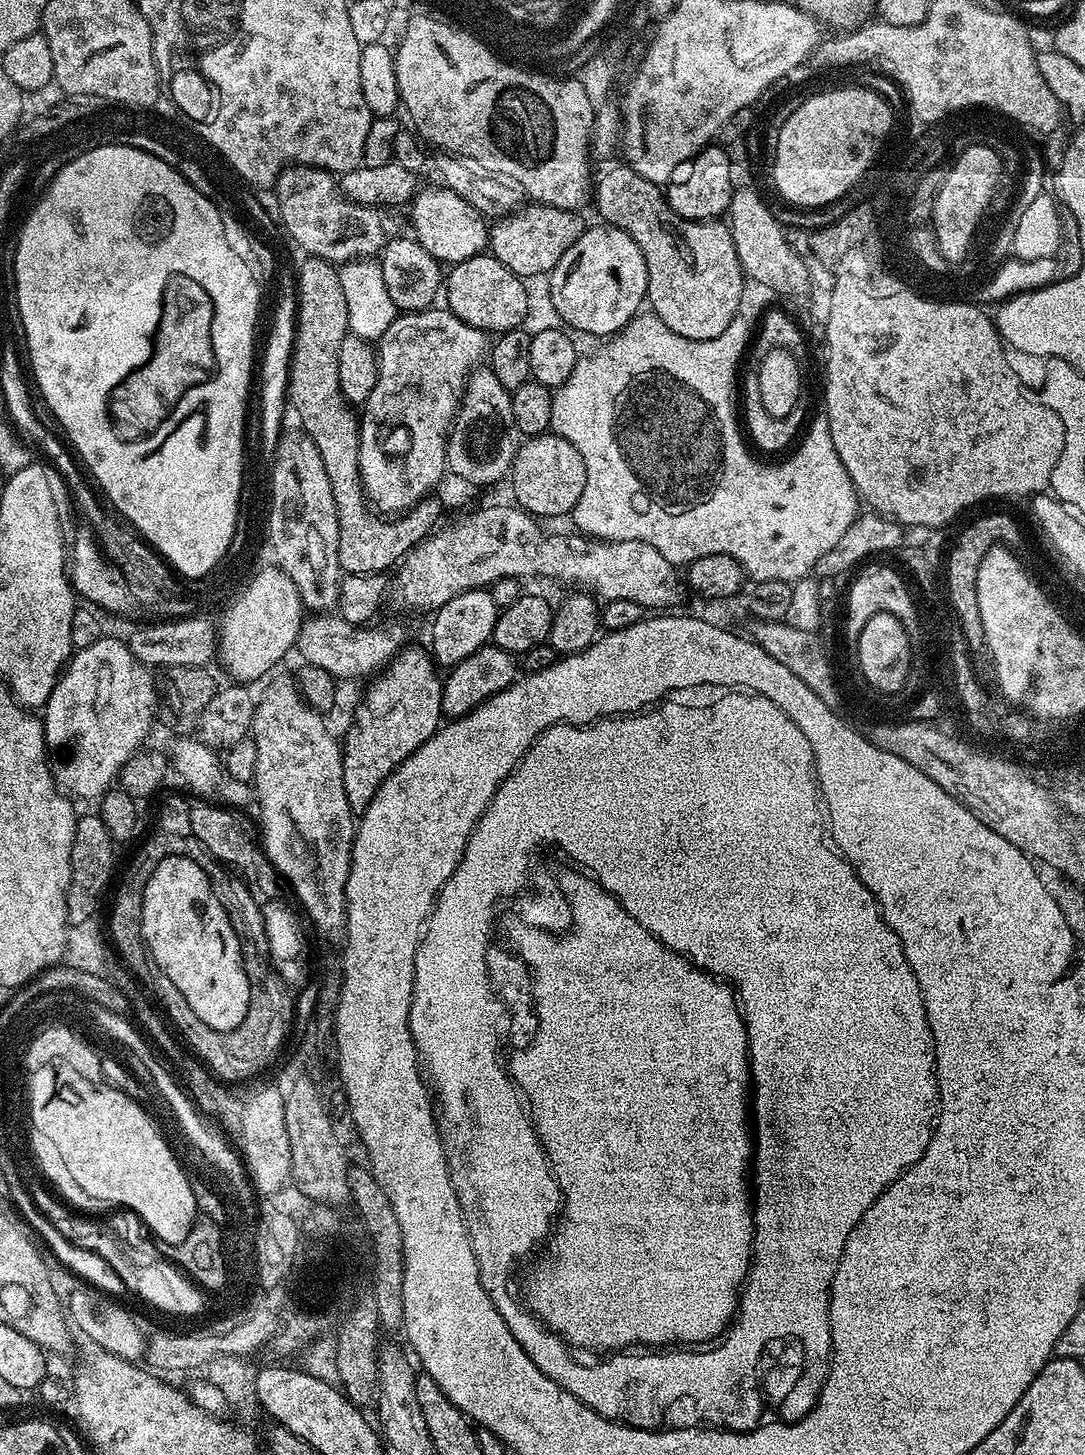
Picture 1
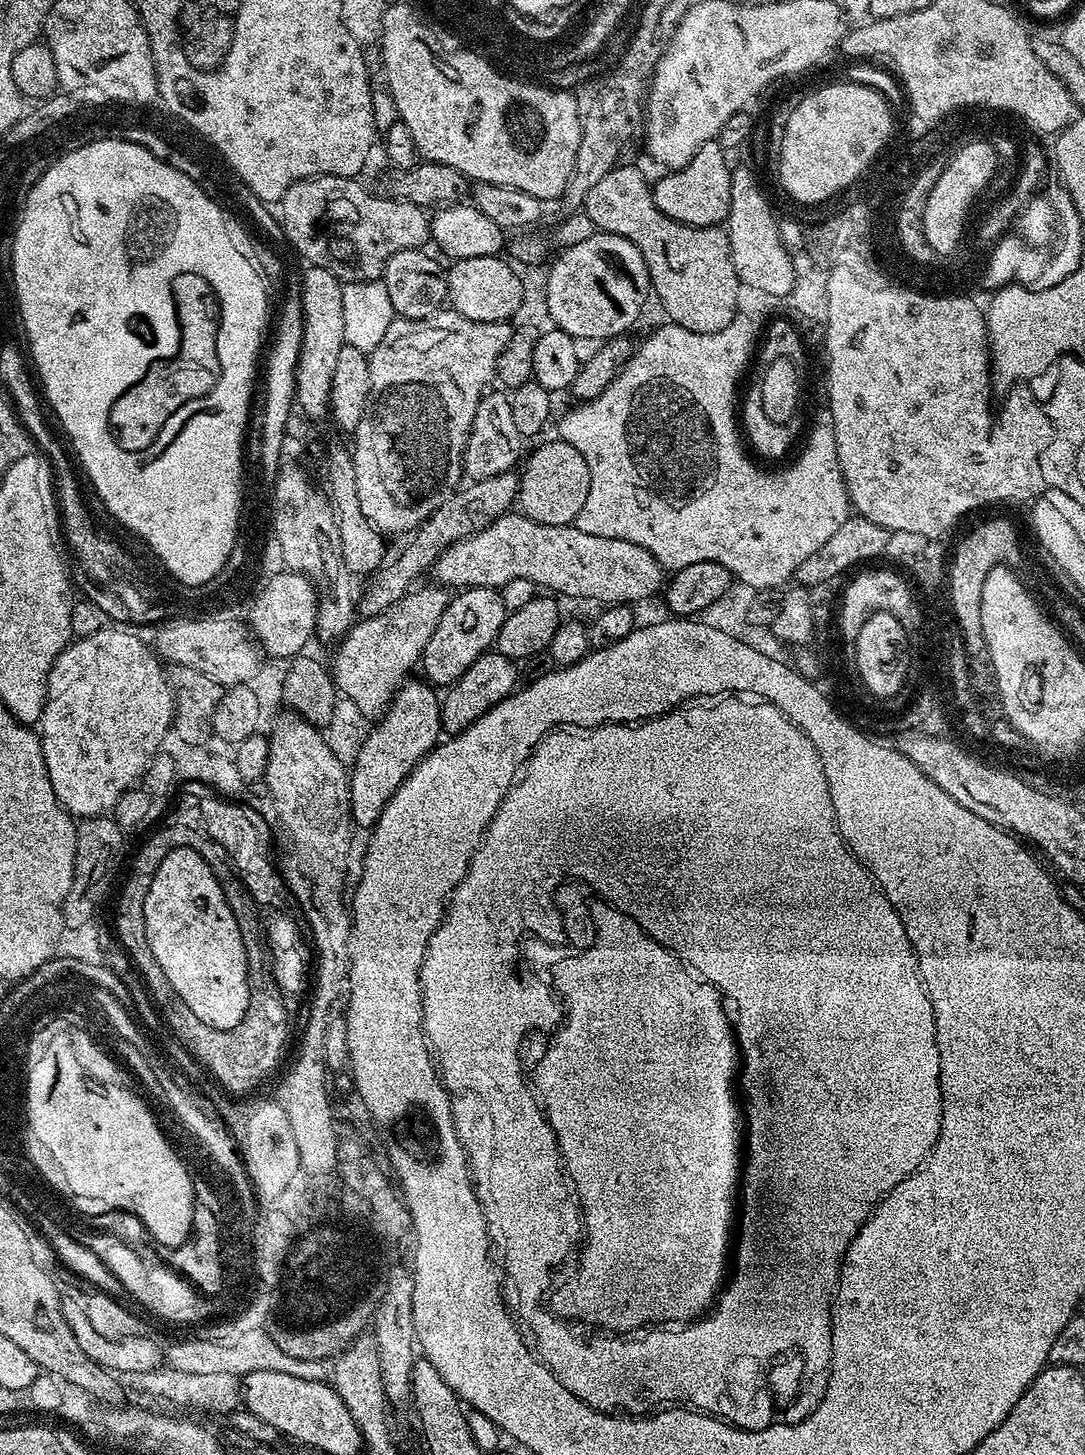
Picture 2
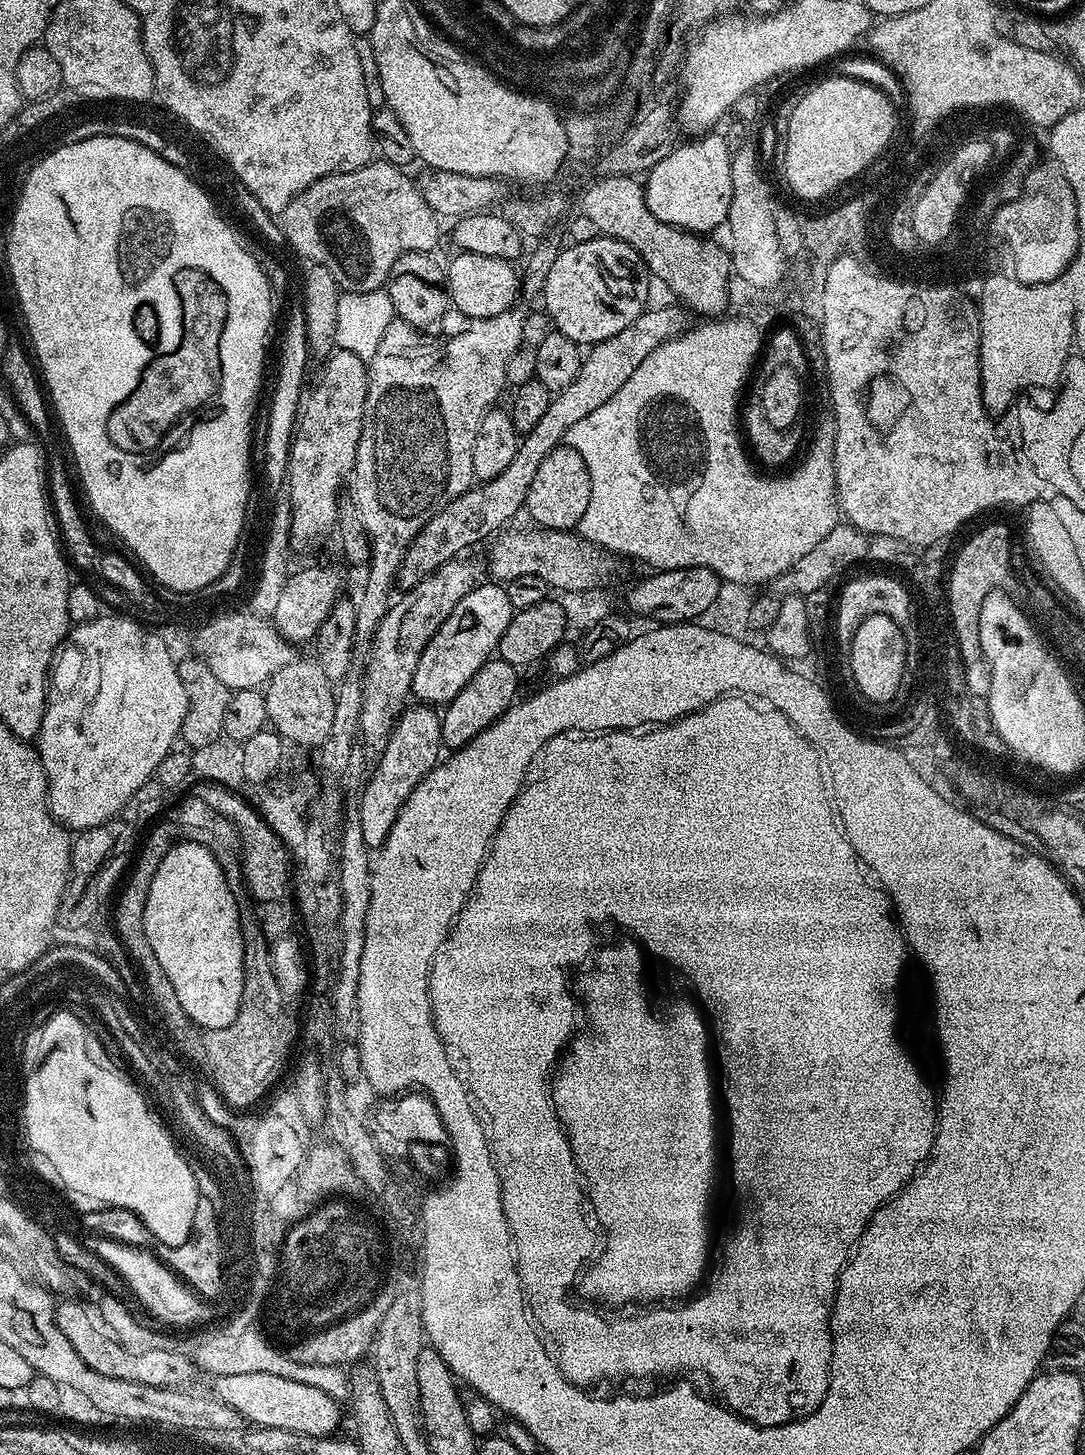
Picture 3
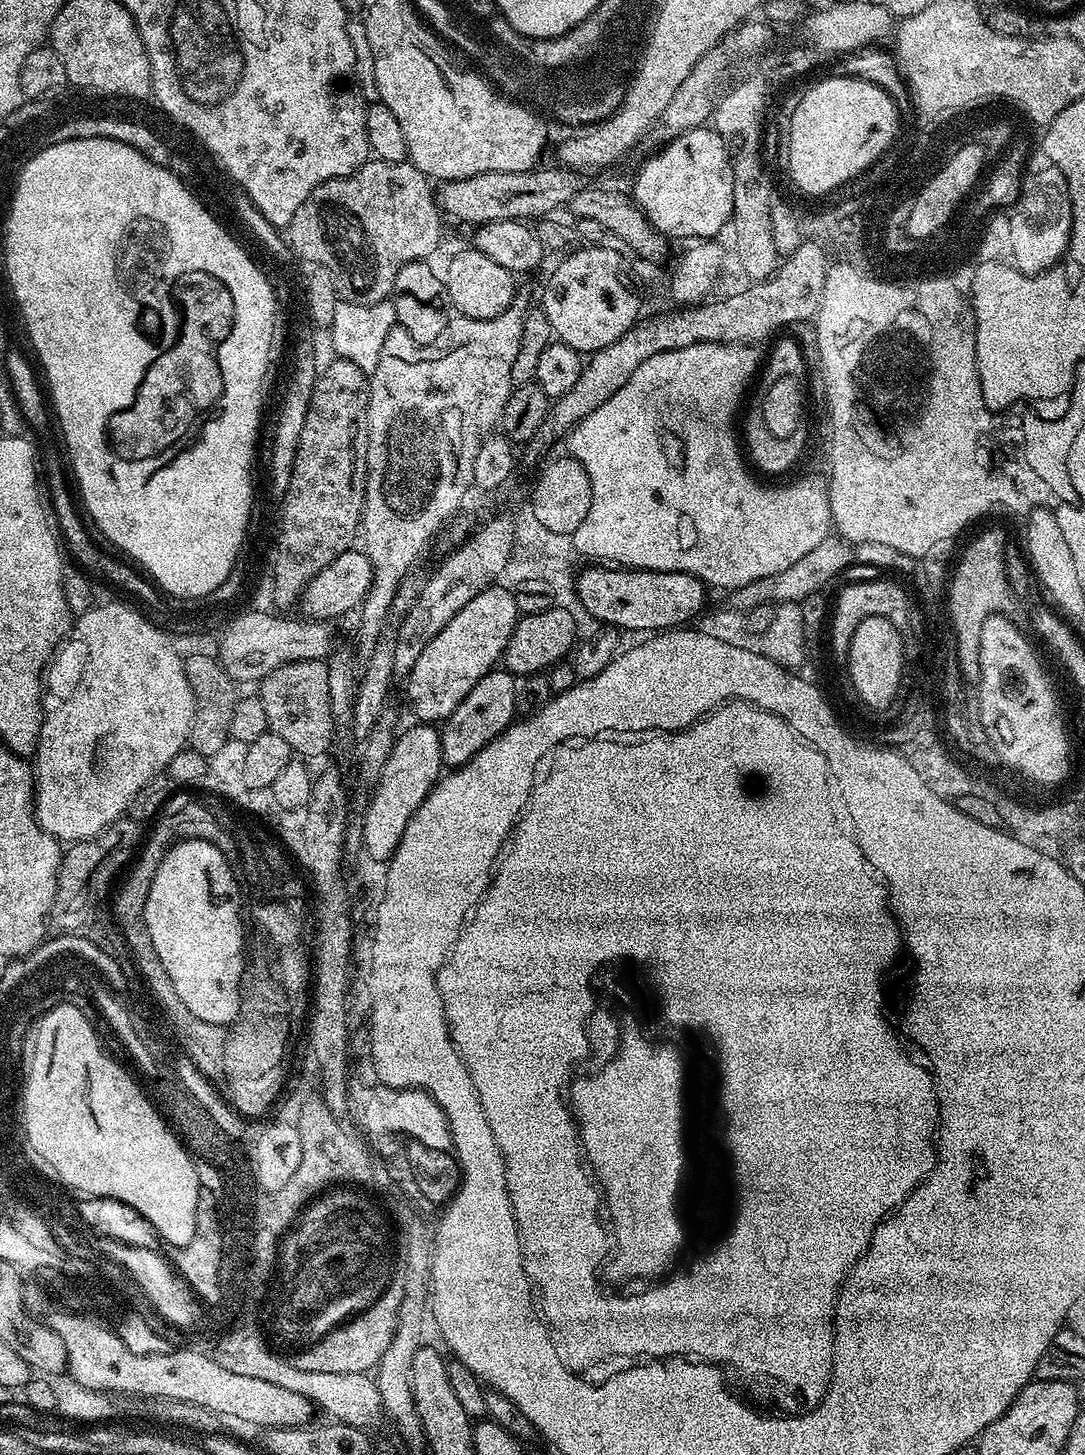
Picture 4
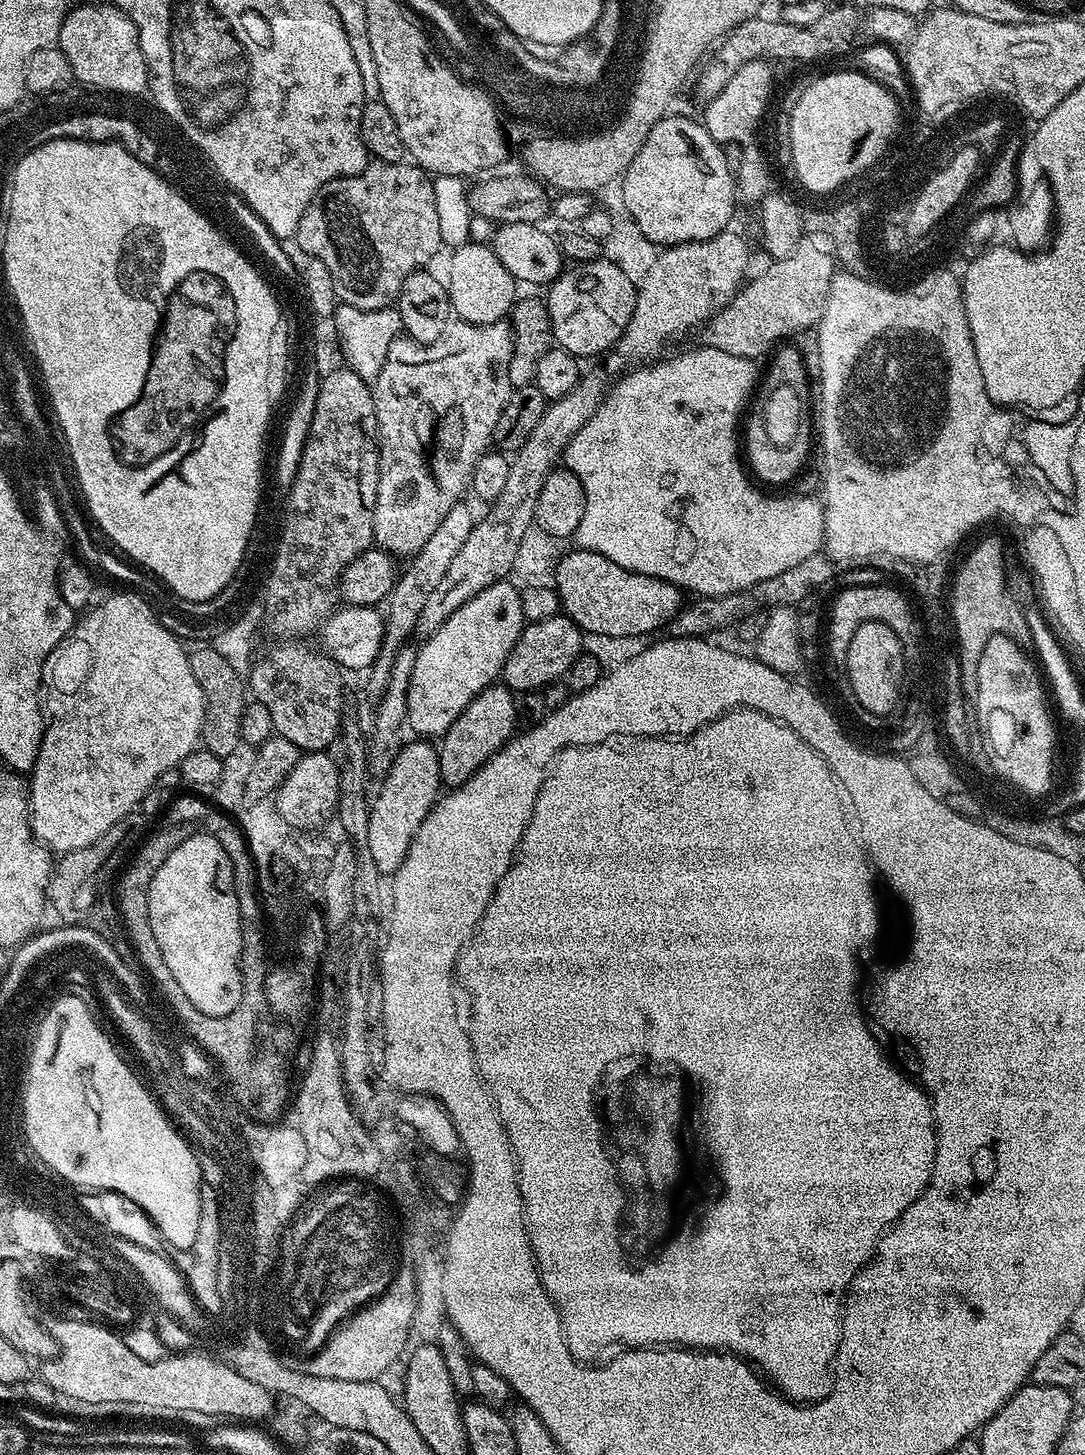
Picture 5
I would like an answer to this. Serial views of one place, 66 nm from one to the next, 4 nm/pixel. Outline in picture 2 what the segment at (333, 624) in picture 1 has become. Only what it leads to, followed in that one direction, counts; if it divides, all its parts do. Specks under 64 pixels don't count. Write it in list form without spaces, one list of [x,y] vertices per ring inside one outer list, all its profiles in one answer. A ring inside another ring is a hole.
[[[443,586],[417,587],[407,592],[390,610],[377,616],[357,619],[349,632],[339,637],[332,656],[332,681],[343,695],[349,696],[368,722],[375,722],[390,706],[392,695],[409,679],[412,667],[421,663],[426,642],[442,618],[450,599],[449,589]]]

